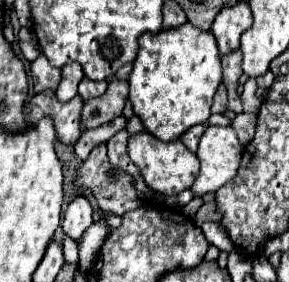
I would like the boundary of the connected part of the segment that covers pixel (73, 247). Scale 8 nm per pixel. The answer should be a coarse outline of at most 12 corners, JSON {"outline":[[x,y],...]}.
{"outline":[[64,237],[64,261],[78,261],[78,245]]}

